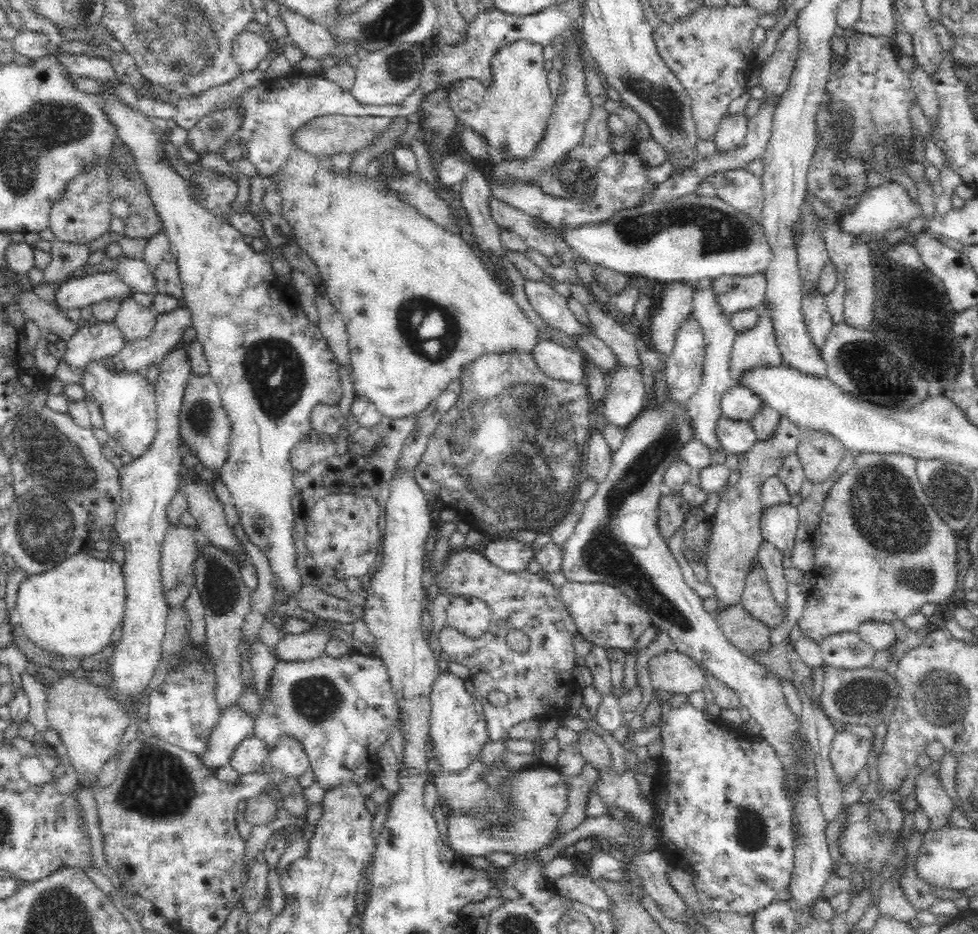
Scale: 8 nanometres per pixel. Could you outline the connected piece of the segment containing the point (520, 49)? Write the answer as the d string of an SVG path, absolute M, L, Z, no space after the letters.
M514 39L502 45L491 60L491 80L482 82L466 78L454 82L446 92L447 100L458 123L470 125L482 133L488 143L500 151L502 158L525 157L529 155L541 139L547 118L550 116L555 98L549 87L549 72L544 69L545 46L542 43L530 42L528 39Z

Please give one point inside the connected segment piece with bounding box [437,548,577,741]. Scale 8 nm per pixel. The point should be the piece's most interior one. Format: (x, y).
(537, 679)

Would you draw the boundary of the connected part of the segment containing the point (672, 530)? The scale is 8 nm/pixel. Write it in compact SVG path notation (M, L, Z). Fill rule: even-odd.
M681 493L662 495L658 507L660 535L668 541L684 526L686 516L688 516L692 507L686 502Z

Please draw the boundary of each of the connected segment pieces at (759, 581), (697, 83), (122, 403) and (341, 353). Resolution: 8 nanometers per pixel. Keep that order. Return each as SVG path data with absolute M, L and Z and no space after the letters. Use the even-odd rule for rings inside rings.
M780 416L776 423L774 432L765 439L757 440L744 454L739 455L738 478L734 486L726 487L720 494L720 500L717 505L713 520L711 521L711 541L707 547L705 563L707 568L706 582L714 586L718 607L741 602L748 612L762 621L768 628L773 629L783 622L782 609L774 598L771 591L766 571L759 565L759 547L764 541L759 527L760 515L763 506L761 504L762 483L770 476L778 474L783 458L790 452L796 452L798 443L803 435L803 429L798 423L793 422L790 418Z
M744 1L744 4L740 6L736 5L728 5L726 8L714 8L713 6L704 6L704 8L700 8L698 12L694 12L690 18L682 18L682 20L678 20L676 24L660 24L656 30L653 30L654 42L656 43L656 48L658 49L658 54L662 57L662 60L665 64L677 75L678 79L682 85L684 85L684 89L690 95L691 98L691 113L693 114L693 119L695 122L695 127L697 128L697 136L700 140L714 140L715 134L722 120L722 117L728 112L728 105L736 98L740 97L746 90L746 81L745 77L750 72L750 63L755 63L755 50L756 48L752 44L752 30L757 26L757 18L762 16L762 14L758 14L751 6L747 5L747 2Z
M106 359L86 364L81 385L87 398L92 398L101 409L104 428L109 436L115 438L133 459L140 458L150 448L158 432L155 387L145 382L143 373L112 372L107 368Z
M327 297L315 298L320 320L318 324L322 336L328 342L330 351L334 354L336 360L347 368L347 358L350 356L348 347L348 334L342 317L336 313L334 307Z

